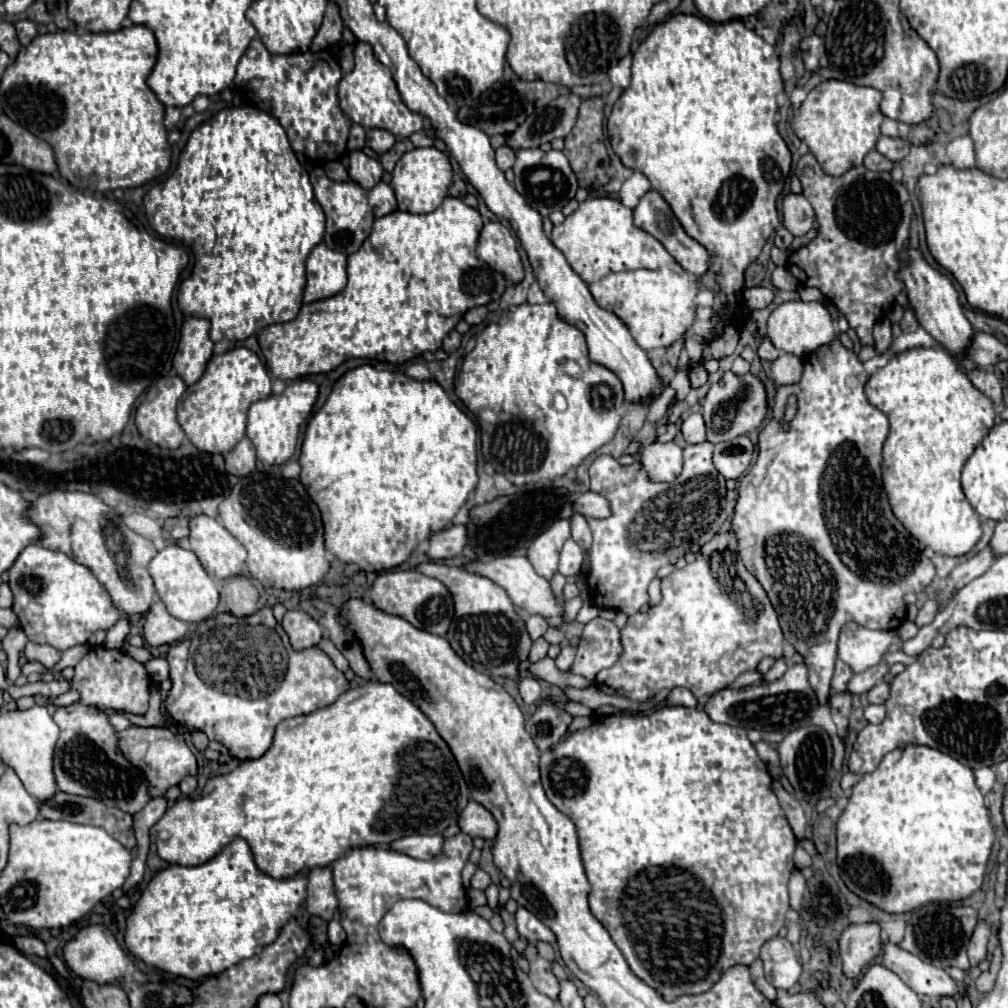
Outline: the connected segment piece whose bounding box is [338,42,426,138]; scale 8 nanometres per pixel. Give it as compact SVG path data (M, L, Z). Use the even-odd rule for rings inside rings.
M358 42L354 50L356 66L350 74L346 74L340 80L338 86L338 100L344 114L360 124L362 128L382 128L392 132L398 138L410 138L412 134L420 132L424 128L424 116L418 112L412 112L400 98L400 92L396 88L396 82L392 78L392 72L374 56L374 50L366 42Z

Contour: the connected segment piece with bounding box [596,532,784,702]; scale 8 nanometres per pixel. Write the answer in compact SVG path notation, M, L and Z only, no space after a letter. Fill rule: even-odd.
M728 532L728 540L726 540L726 536L724 536L724 538L714 538L714 540L708 542L708 544L714 544L714 552L712 552L712 554L704 556L704 554L700 552L698 558L696 558L692 564L686 564L684 568L674 570L670 576L666 576L666 578L662 580L662 602L660 602L660 604L650 606L648 612L636 612L636 614L632 614L632 616L628 618L626 626L620 630L620 636L622 636L622 654L620 654L620 658L614 662L614 666L602 670L602 672L596 676L596 686L598 686L598 690L602 690L602 692L606 692L606 694L614 694L614 696L626 696L626 698L636 700L636 702L644 702L644 700L654 698L662 688L672 690L672 688L678 688L678 686L688 688L696 698L698 698L698 696L712 696L714 692L722 690L722 688L726 688L726 686L732 686L734 680L736 680L742 672L746 672L746 670L756 670L756 666L760 664L760 660L762 660L764 656L782 658L784 636L782 636L782 632L780 632L780 624L778 624L776 612L774 612L774 608L772 608L772 604L770 604L770 600L768 600L764 588L760 586L760 582L744 568L740 556L738 556L738 548L736 548L736 538L734 538L734 534Z

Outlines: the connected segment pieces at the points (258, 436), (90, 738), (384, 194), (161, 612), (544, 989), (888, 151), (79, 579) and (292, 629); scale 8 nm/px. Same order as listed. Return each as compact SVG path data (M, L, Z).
M296 380L296 382L290 382L280 396L270 396L250 406L246 434L256 446L258 460L266 464L284 464L292 458L296 450L300 426L310 416L316 404L316 398L318 398L318 386L312 380Z
M80 702L62 706L54 712L54 722L60 726L60 738L54 750L54 778L62 792L102 800L106 806L116 806L122 812L136 814L150 800L142 772L134 768L116 748L116 732L108 716L94 706Z
M380 182L372 190L368 190L366 196L368 196L368 204L374 210L374 216L378 216L378 218L382 218L382 216L386 216L386 214L396 210L394 190L388 184L384 184L384 182Z
M160 600L154 602L144 616L144 638L150 646L180 642L186 634L188 624L178 618L172 618Z
M528 948L526 958L528 958L528 962L530 962L530 980L532 980L532 984L536 986L536 990L542 992L542 994L546 994L546 996L550 996L552 1000L556 1000L560 988L558 988L556 976L554 976L552 970L550 970L550 962L544 960L544 958L540 958L540 956L534 952L534 948Z
M880 136L878 144L876 144L876 150L880 154L884 154L888 160L892 162L900 162L902 158L908 156L908 150L910 150L910 142L908 140L902 140L902 138L890 138L890 136Z
M36 542L20 552L8 570L8 584L14 594L12 610L20 618L20 628L36 644L68 650L76 644L86 644L96 630L110 630L120 618L120 610L92 570L64 552L48 550Z
M288 610L282 620L282 628L296 650L312 648L322 638L322 626L304 610Z

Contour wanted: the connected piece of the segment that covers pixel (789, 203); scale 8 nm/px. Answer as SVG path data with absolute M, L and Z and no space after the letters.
M788 194L782 200L783 225L792 236L804 236L814 222L812 204L802 194Z

